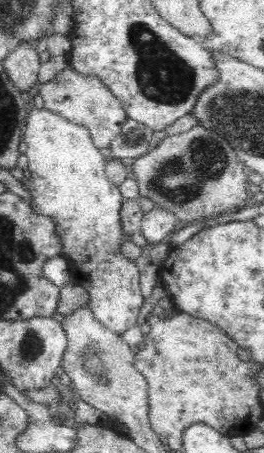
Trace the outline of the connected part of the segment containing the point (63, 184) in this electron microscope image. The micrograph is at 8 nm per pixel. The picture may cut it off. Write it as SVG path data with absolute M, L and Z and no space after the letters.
M32 104L28 108L22 139L27 144L25 155L29 159L29 166L26 170L27 178L21 183L24 183L31 194L30 206L35 214L55 222L57 236L62 243L61 256L69 262L71 281L89 293L88 307L93 315L111 331L122 334L137 323L144 298L140 289L141 272L137 263L121 254L121 245L130 240L122 231L120 211L124 198L119 187L106 177L106 157L103 157L93 143L86 127L70 123L54 111L44 107L38 109Z

